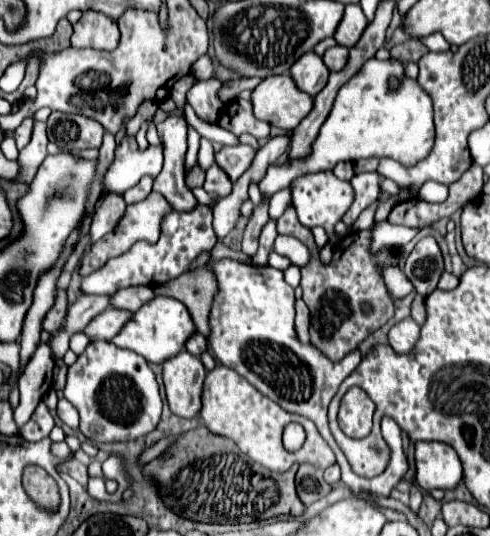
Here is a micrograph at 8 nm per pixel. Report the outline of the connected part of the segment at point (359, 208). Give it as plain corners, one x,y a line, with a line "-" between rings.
365,172
365,174
355,174
351,178
351,186
355,192
355,200
351,208
345,212
343,222
355,222
357,216
371,204
379,200
379,174
377,172

